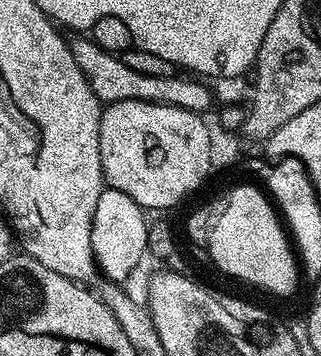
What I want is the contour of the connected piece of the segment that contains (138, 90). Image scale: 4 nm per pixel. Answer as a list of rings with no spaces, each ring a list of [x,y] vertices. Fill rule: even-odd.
[[[80,38],[77,40],[80,41],[71,45],[72,53],[82,74],[86,74],[86,78],[90,82],[90,90],[94,90],[101,105],[107,106],[123,100],[137,100],[138,102],[178,106],[182,110],[204,114],[212,104],[212,92],[204,85],[207,83],[203,79],[193,78],[188,74],[173,74],[164,77],[141,74],[139,70],[133,70],[132,67],[126,66],[124,59],[117,53],[102,50],[102,46],[98,46],[92,39]]]

